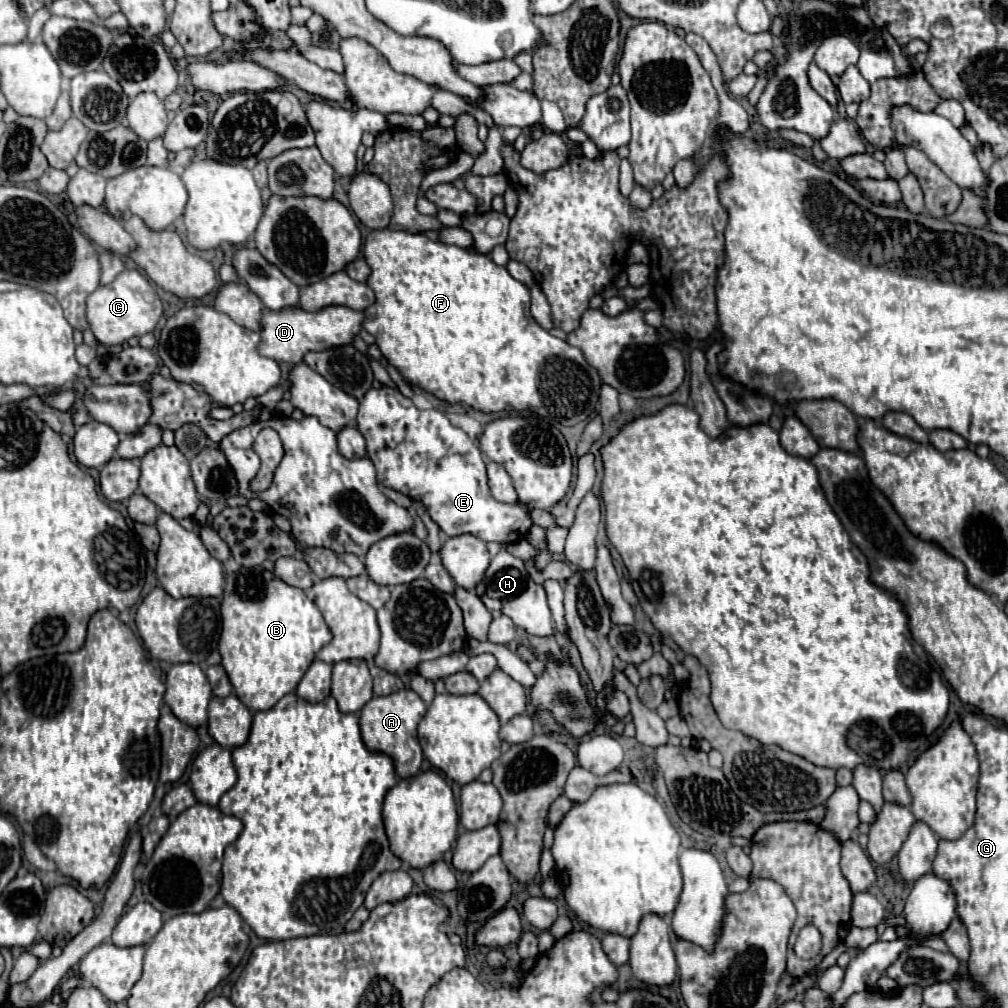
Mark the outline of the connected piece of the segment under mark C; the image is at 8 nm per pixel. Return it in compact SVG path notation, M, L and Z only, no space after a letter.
M123 270L111 284L99 286L87 298L87 322L101 344L123 344L133 336L153 332L161 314L163 306L151 280L139 270Z

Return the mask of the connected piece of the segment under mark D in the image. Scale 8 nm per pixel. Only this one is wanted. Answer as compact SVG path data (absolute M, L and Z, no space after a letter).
M299 306L289 310L269 310L265 308L265 318L261 318L261 342L257 344L259 354L273 358L277 362L297 364L303 360L309 350L327 350L341 344L351 344L353 336L361 330L363 312L357 312L347 306L325 306L317 312L305 312Z

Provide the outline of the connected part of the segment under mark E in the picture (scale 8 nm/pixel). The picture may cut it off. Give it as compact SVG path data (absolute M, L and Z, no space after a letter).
M383 386L381 390L371 388L359 402L357 428L365 438L367 456L373 460L377 468L379 484L385 488L393 488L397 492L403 490L403 494L407 494L409 498L421 500L429 516L439 524L439 528L447 536L469 532L477 538L483 538L485 542L495 540L505 544L511 542L513 538L523 538L533 526L529 512L525 512L521 506L505 506L503 502L493 500L487 486L481 450L473 440L469 440L469 436L461 428L451 426L447 416L441 414L439 410L417 410L409 398L387 386Z

